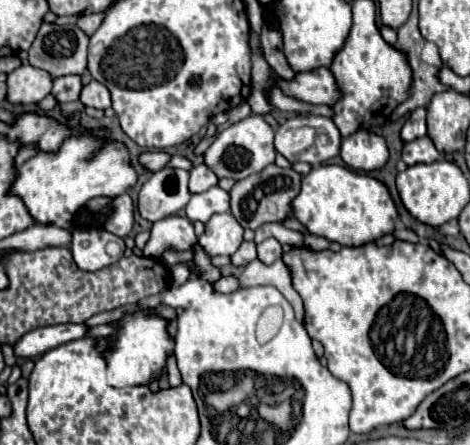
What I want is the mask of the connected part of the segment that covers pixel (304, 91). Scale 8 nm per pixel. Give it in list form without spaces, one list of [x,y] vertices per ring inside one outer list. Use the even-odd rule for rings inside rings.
[[[325,67],[307,71],[303,75],[297,73],[297,77],[293,81],[279,81],[279,85],[285,95],[305,101],[305,103],[335,105],[341,99],[341,91],[335,83],[335,77]]]

